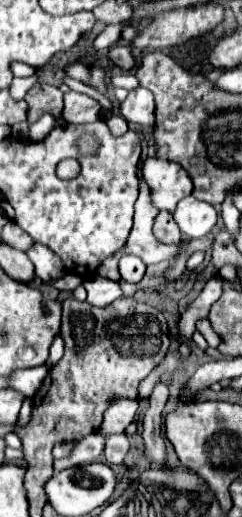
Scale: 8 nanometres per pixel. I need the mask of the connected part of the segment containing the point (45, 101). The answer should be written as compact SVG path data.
M38 84L24 100L28 102L28 124L34 124L46 112L52 112L54 116L62 114L62 92L56 86Z

